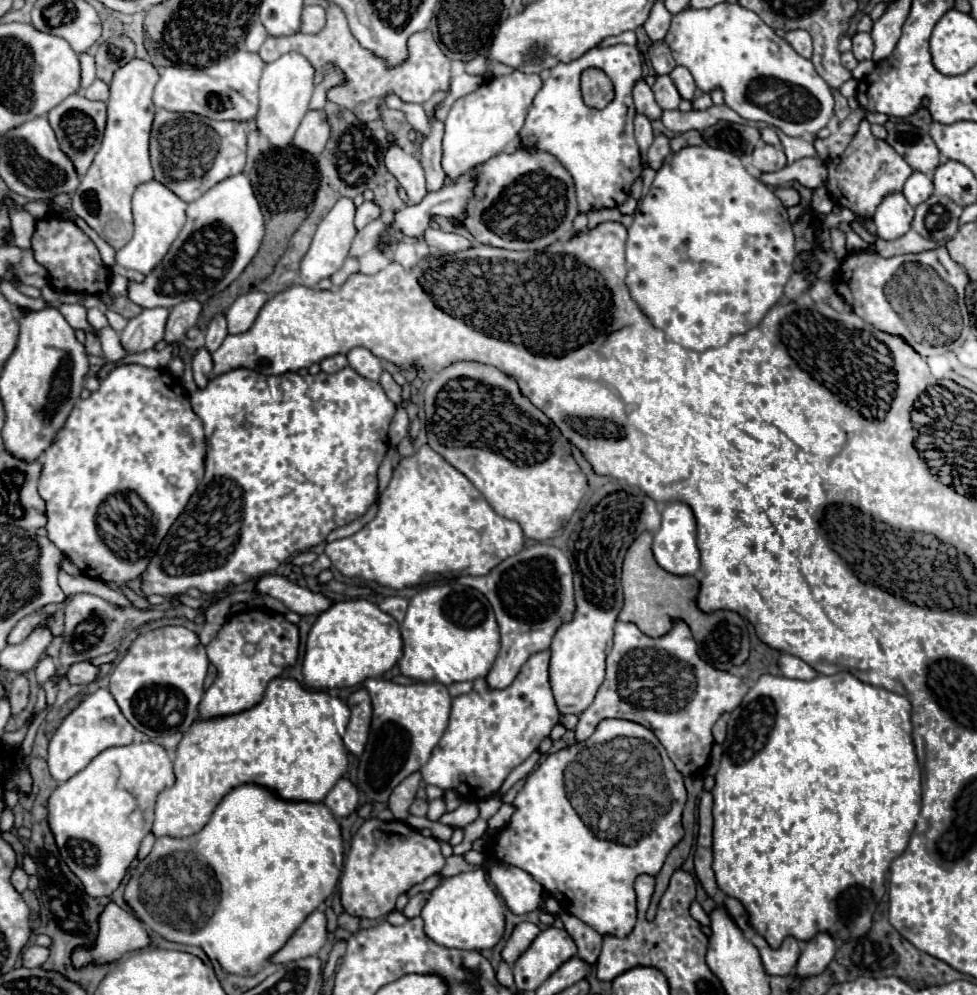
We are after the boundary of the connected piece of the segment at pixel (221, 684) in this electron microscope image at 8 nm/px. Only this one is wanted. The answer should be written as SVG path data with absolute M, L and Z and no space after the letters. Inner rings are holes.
M250 609L232 615L218 631L218 635L206 645L208 659L218 669L218 675L212 687L204 693L204 699L198 707L198 715L202 719L208 719L218 715L240 713L254 707L264 697L268 681L280 677L288 667L296 663L298 645L300 645L298 627L292 625L280 613L266 611L266 609ZM246 643L256 647L254 655L244 653Z

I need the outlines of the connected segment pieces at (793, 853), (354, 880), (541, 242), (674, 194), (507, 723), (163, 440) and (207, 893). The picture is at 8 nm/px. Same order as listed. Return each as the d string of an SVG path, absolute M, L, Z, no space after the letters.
M850 673L818 675L812 681L798 681L776 675L762 675L756 685L746 693L742 705L730 713L728 733L724 741L724 755L720 769L716 773L714 795L714 875L718 887L728 895L738 899L746 913L750 927L766 939L772 949L778 949L786 937L798 941L810 941L816 933L828 931L834 941L852 941L870 931L872 915L884 897L884 877L890 863L904 853L910 835L914 831L916 819L920 815L920 767L912 743L912 723L910 723L910 701L898 693L886 691L882 687L872 687Z
M366 819L352 837L350 851L340 877L340 903L348 915L364 919L380 919L394 911L398 895L422 883L426 877L440 873L444 857L436 837L424 837L404 821Z
M516 145L510 153L498 153L490 161L476 165L470 173L456 179L444 177L444 185L454 185L460 179L476 179L474 195L464 209L462 225L476 237L476 243L502 249L542 249L572 233L572 223L578 215L574 179L568 169L550 153Z
M708 145L684 147L684 149L676 151L672 155L672 159L658 169L648 195L638 203L632 227L628 229L628 241L626 241L626 265L628 265L626 287L630 289L632 299L638 303L638 307L646 315L646 319L654 327L662 329L668 341L680 343L684 349L690 349L690 351L706 351L712 347L722 347L728 343L730 337L742 335L742 333L760 325L760 321L770 311L770 307L784 295L784 285L792 275L794 257L796 257L796 249L794 249L792 223L788 219L786 207L774 195L774 191L768 189L764 183L760 183L754 175L750 175L744 169L740 157L736 157L730 151L708 147Z
M550 651L534 653L516 675L514 683L502 691L488 691L484 681L476 679L474 689L452 699L448 727L434 747L430 761L420 769L426 785L454 789L460 797L478 801L488 799L502 785L506 775L528 759L550 729L560 723L550 687Z
M120 365L116 367L98 387L98 391L94 391L88 399L82 399L70 413L66 425L58 431L54 443L50 445L50 449L46 449L44 453L44 465L42 465L42 475L40 475L40 483L38 483L38 493L46 503L46 531L48 531L48 539L82 571L82 575L92 577L92 579L100 579L106 583L128 583L136 577L140 577L150 559L154 557L158 545L162 543L162 539L166 537L168 529L172 527L172 523L178 519L178 515L182 513L182 509L186 507L188 499L192 497L192 493L196 491L198 483L204 477L204 457L206 457L206 441L204 441L204 429L202 429L202 421L200 417L190 409L190 399L186 389L180 385L180 381L172 379L168 373L158 371L158 369L148 369L142 365Z
M246 783L240 785L236 789L232 789L216 807L216 811L212 813L212 819L206 823L206 827L196 833L194 837L186 837L186 839L172 839L172 837L158 837L154 843L152 853L138 861L138 867L134 867L130 871L130 881L126 883L126 891L124 891L124 899L126 903L134 909L134 913L160 937L168 939L168 941L176 941L176 943L186 943L186 945L196 945L200 949L204 949L204 953L210 957L210 953L214 953L214 957L218 959L218 963L222 965L224 971L228 973L238 973L238 975L246 975L246 973L256 973L260 965L264 965L286 941L288 937L298 929L298 925L314 911L318 909L328 895L332 895L338 877L340 877L340 869L334 863L334 851L330 849L328 837L330 837L330 827L338 829L338 821L334 819L334 815L330 813L330 809L326 809L324 803L310 803L310 801L286 801L280 799L272 789L262 787L262 785L254 785L254 783Z

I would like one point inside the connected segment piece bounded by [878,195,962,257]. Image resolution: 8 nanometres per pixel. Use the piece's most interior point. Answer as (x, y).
(936, 219)

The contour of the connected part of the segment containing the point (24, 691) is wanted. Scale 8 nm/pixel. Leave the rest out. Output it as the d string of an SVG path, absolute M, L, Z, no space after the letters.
M18 675L12 681L10 689L10 705L12 705L12 717L16 717L20 711L26 709L28 705L28 679L24 675Z

